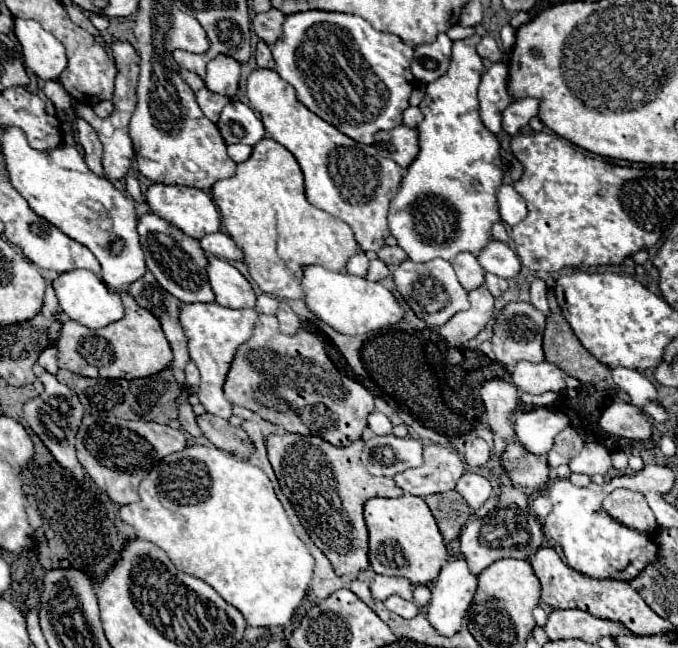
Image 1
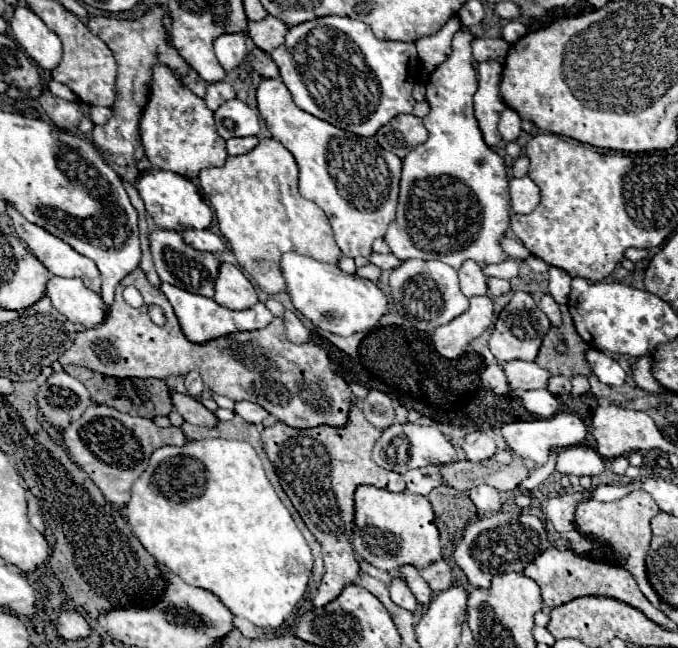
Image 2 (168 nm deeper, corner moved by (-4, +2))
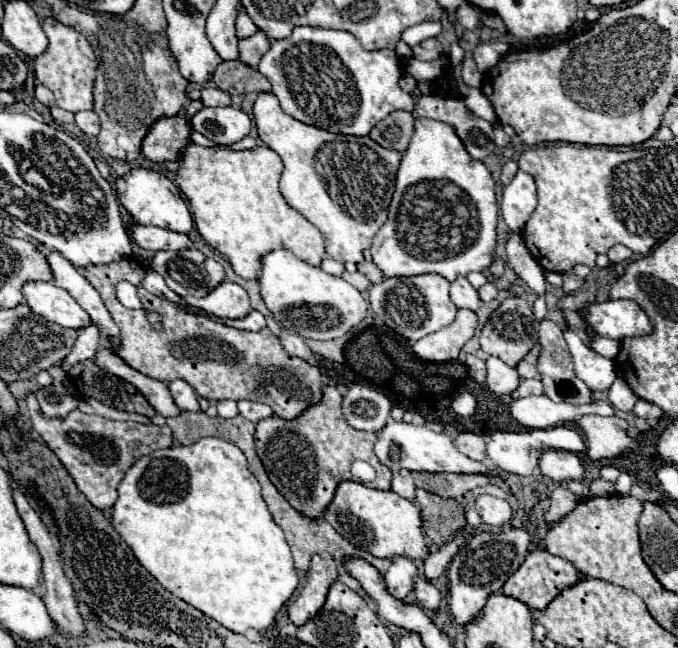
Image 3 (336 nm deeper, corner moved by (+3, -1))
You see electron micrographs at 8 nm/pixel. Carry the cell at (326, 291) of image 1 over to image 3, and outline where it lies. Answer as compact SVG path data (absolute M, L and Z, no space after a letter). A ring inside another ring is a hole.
M276 249L262 257L258 285L262 301L272 317L280 321L284 329L294 331L304 339L328 341L342 337L368 315L368 303L358 289L354 289L342 277L328 275L320 267L300 261L286 249Z

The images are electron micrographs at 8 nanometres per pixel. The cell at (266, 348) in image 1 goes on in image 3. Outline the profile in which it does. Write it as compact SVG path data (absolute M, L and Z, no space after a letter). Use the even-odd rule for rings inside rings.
M120 259L114 263L82 269L82 275L90 281L94 289L98 289L106 309L120 327L122 345L114 351L130 367L162 383L170 383L176 377L184 379L194 387L194 391L200 397L208 401L248 399L266 403L274 409L274 415L282 419L296 419L306 407L322 399L322 381L318 367L312 367L304 359L288 355L280 345L280 339L274 337L270 329L264 327L262 331L256 333L232 329L212 319L206 311L198 307L192 305L182 307L174 301L150 295L142 287L144 273L146 269L136 259ZM122 279L138 285L138 297L142 301L140 311L126 309L116 299L114 287ZM148 311L156 311L160 315L162 319L160 329L152 329L150 321L146 319Z

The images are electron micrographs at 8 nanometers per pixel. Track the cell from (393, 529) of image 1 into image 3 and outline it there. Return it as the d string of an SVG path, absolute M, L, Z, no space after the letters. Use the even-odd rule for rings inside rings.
M342 481L336 487L332 503L324 511L324 519L350 543L364 551L370 551L376 557L382 559L392 559L396 555L410 559L428 557L418 505L396 495L394 491L378 491L362 483Z

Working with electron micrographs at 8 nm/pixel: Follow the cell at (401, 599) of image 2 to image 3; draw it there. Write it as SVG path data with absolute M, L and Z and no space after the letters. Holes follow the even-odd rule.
M394 557L390 569L386 571L386 587L390 595L396 599L404 599L414 589L414 577L418 575L418 567L408 557Z

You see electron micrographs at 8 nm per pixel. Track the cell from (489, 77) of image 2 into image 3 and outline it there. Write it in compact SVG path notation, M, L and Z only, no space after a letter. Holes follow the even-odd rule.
M424 95L416 103L416 115L438 119L442 123L450 123L456 131L456 135L462 139L466 151L482 161L488 157L496 145L494 145L494 129L488 121L472 115L462 99L454 97L440 97L440 95Z

